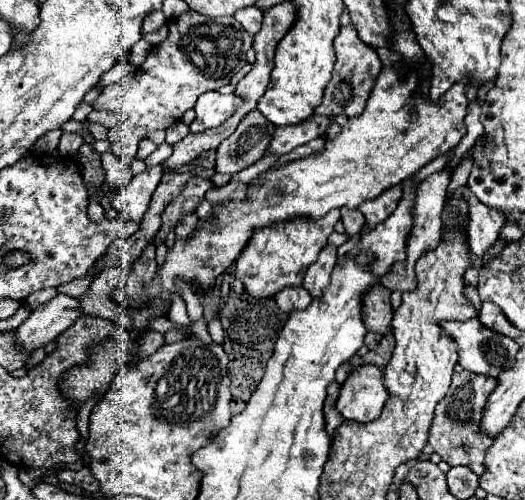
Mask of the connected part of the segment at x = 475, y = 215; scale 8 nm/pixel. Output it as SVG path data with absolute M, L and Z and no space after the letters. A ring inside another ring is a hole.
M467 190L463 196L469 202L469 248L475 256L483 258L497 244L501 228L505 226L505 218L501 218L501 212L483 206L473 192Z

